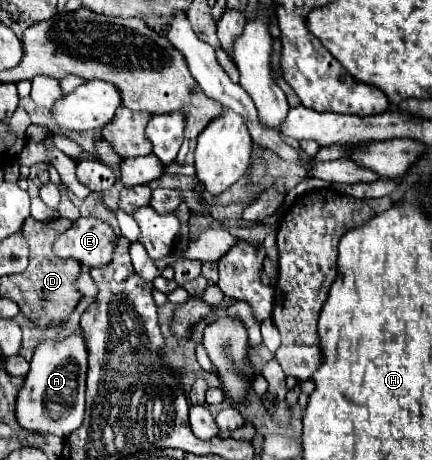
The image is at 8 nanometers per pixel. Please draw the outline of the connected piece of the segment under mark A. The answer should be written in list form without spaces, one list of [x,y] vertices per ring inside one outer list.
[[[75,331],[65,339],[43,339],[33,351],[31,369],[17,399],[17,421],[21,427],[63,439],[81,427],[85,415],[85,375],[87,345],[81,331]]]

